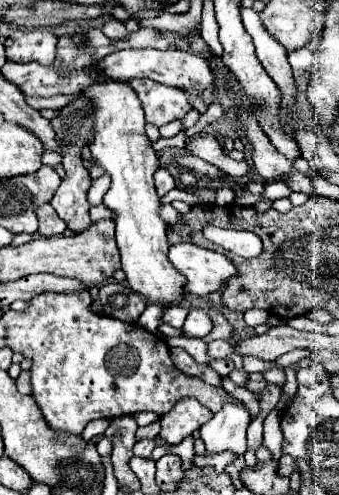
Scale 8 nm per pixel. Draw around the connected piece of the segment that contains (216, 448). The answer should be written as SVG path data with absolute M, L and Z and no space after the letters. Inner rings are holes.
M240 403L224 405L222 411L218 411L204 429L202 441L206 445L206 455L218 455L222 451L232 451L234 457L240 457L246 453L246 429L250 423L250 413Z

